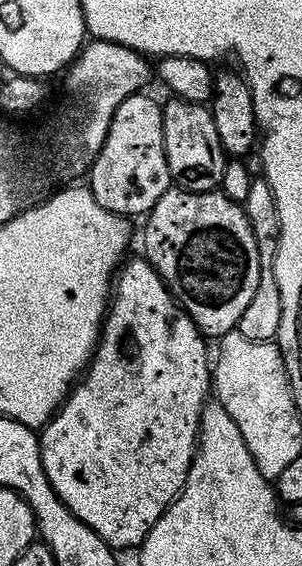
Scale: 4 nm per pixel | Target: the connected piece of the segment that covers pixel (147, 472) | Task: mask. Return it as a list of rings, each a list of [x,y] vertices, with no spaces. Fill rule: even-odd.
[[[127,259],[121,265],[116,276],[116,287],[112,292],[112,299],[108,305],[108,312],[103,325],[100,343],[94,350],[93,357],[84,375],[70,389],[69,396],[62,402],[61,408],[50,417],[45,428],[41,429],[42,461],[44,462],[44,474],[48,474],[48,482],[51,483],[55,494],[67,506],[68,510],[75,514],[76,518],[86,523],[96,532],[104,542],[113,550],[120,548],[137,549],[156,522],[164,515],[173,504],[178,493],[181,492],[188,478],[190,463],[194,461],[194,453],[198,446],[198,427],[202,421],[202,409],[206,407],[212,396],[212,352],[206,349],[207,337],[196,326],[181,304],[174,299],[174,295],[168,291],[165,282],[160,278],[149,260]]]

